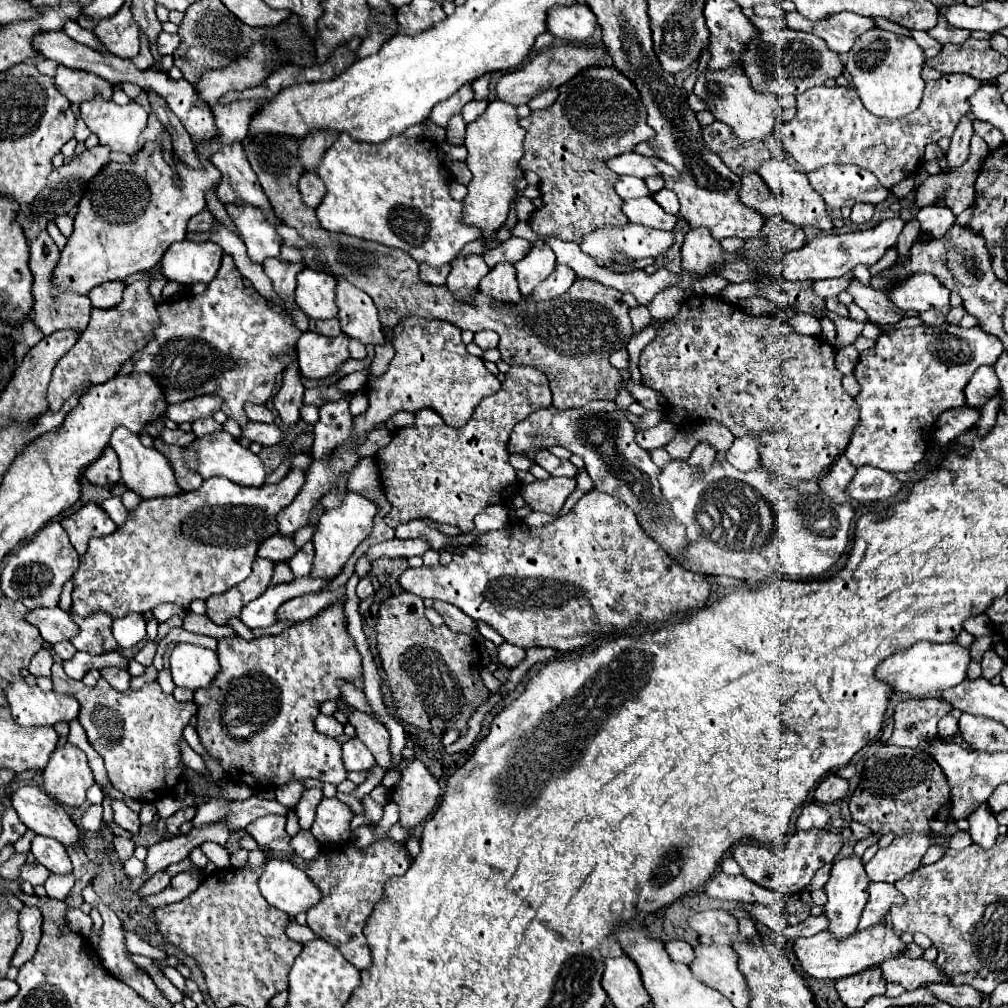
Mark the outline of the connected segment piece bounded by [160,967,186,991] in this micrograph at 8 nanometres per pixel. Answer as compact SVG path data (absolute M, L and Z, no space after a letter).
M160 967L160 971L180 989L180 991L184 991L186 989L186 985L184 985L184 977L178 973L178 969L174 969L174 967Z

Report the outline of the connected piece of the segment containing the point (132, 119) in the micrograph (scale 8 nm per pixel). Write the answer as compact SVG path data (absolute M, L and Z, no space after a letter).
M96 97L92 101L86 101L80 105L80 117L84 119L84 123L88 125L88 129L98 135L100 145L110 147L112 151L120 151L126 155L134 155L142 149L142 145L138 143L142 131L146 129L146 121L148 121L148 113L134 101L130 101L128 105L116 105L114 101L104 101L102 97Z

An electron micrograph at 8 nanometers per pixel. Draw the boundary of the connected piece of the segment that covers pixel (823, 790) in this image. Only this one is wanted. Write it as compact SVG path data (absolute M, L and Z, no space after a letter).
M828 775L814 791L814 799L820 803L834 803L840 801L848 793L848 781L838 775Z

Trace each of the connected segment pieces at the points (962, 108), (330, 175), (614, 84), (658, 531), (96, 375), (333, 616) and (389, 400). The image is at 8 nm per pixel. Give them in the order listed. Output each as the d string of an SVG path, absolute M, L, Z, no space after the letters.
M942 75L926 83L922 103L914 113L894 121L868 113L854 87L820 85L796 97L796 117L778 125L778 139L806 173L828 163L854 163L872 171L886 189L892 189L922 167L924 147L928 143L936 143L940 137L952 137L960 117L970 111L968 97L978 85L980 81L968 75Z
M340 133L334 145L324 151L320 165L314 171L326 185L326 195L316 209L316 215L320 225L328 231L338 231L388 247L404 249L418 263L424 261L434 267L450 263L466 243L480 239L480 229L462 223L464 205L462 201L452 199L450 177L438 157L438 145L434 149L432 141L428 139L394 135L382 143L366 143L352 139L348 133Z
M588 67L572 77L564 87L558 89L560 95L556 103L548 109L534 111L530 117L520 119L526 129L524 137L524 157L520 159L522 171L536 171L540 177L540 193L544 207L536 209L530 217L530 225L540 235L558 237L562 241L580 243L580 239L604 225L624 225L628 219L620 211L622 199L614 191L612 171L604 165L604 159L632 151L638 143L654 135L654 129L646 123L646 109L642 105L640 93L622 73L614 67Z
M588 401L586 405L576 409L556 409L550 405L534 411L524 421L516 423L510 435L508 449L510 453L526 453L528 449L542 445L562 445L570 449L574 455L584 459L586 473L590 475L594 489L612 493L614 497L622 499L636 513L644 533L656 543L660 543L668 555L678 557L684 549L686 531L674 521L668 503L662 501L658 485L660 467L652 463L650 453L646 449L638 447L634 435L634 425L614 401Z
M134 281L124 289L124 299L112 309L92 309L86 331L78 337L74 347L56 363L52 381L48 387L50 409L60 409L68 397L80 391L84 381L92 385L104 383L116 375L116 371L150 341L154 329L160 325L156 303L148 291L150 281Z
M342 603L330 605L318 613L314 621L306 619L296 627L282 631L278 637L268 635L254 641L246 641L242 637L220 639L218 659L220 673L214 677L210 687L194 691L194 703L198 707L196 731L206 751L220 761L230 779L244 781L254 789L280 787L288 781L300 781L308 777L332 785L338 785L346 779L338 741L314 729L314 719L320 713L320 705L332 697L340 697L338 681L352 681L362 675L360 653L346 631Z
M404 317L394 327L396 355L382 377L372 377L366 383L370 407L360 417L354 417L358 437L366 437L378 423L384 423L398 411L416 413L424 407L434 409L446 425L464 427L482 397L500 389L500 381L484 367L484 361L470 355L462 341L462 331L448 321Z

